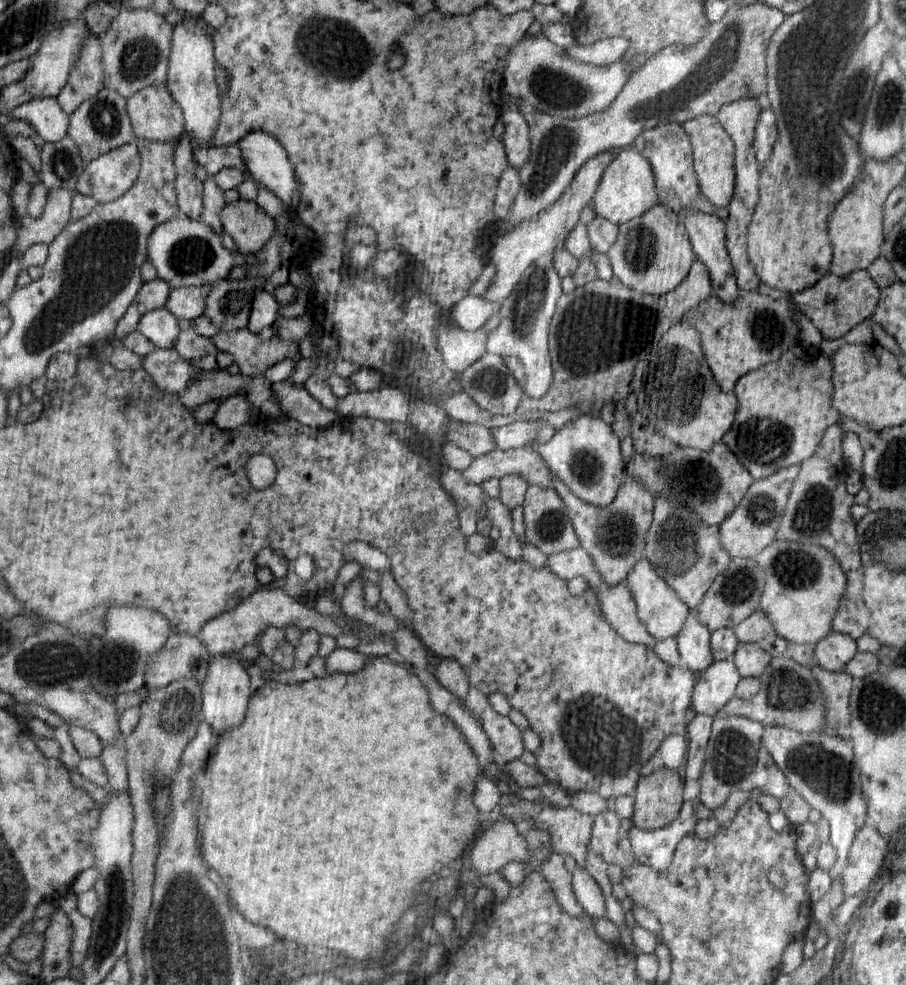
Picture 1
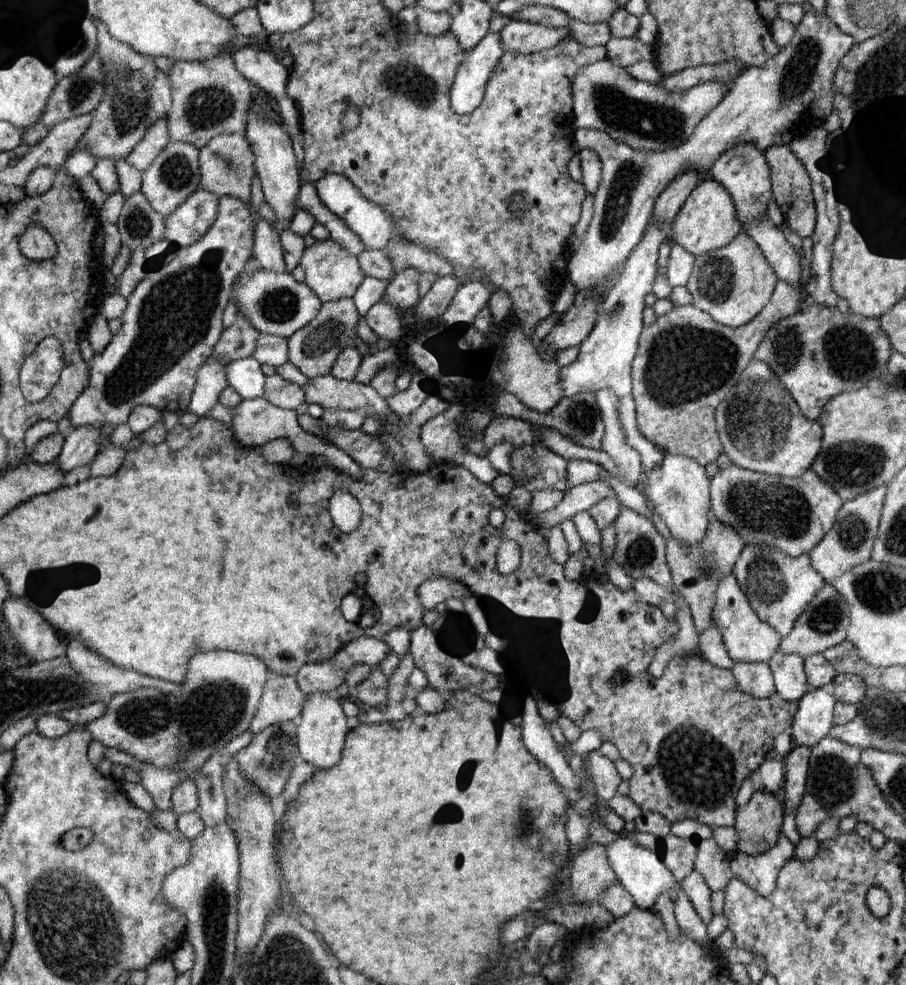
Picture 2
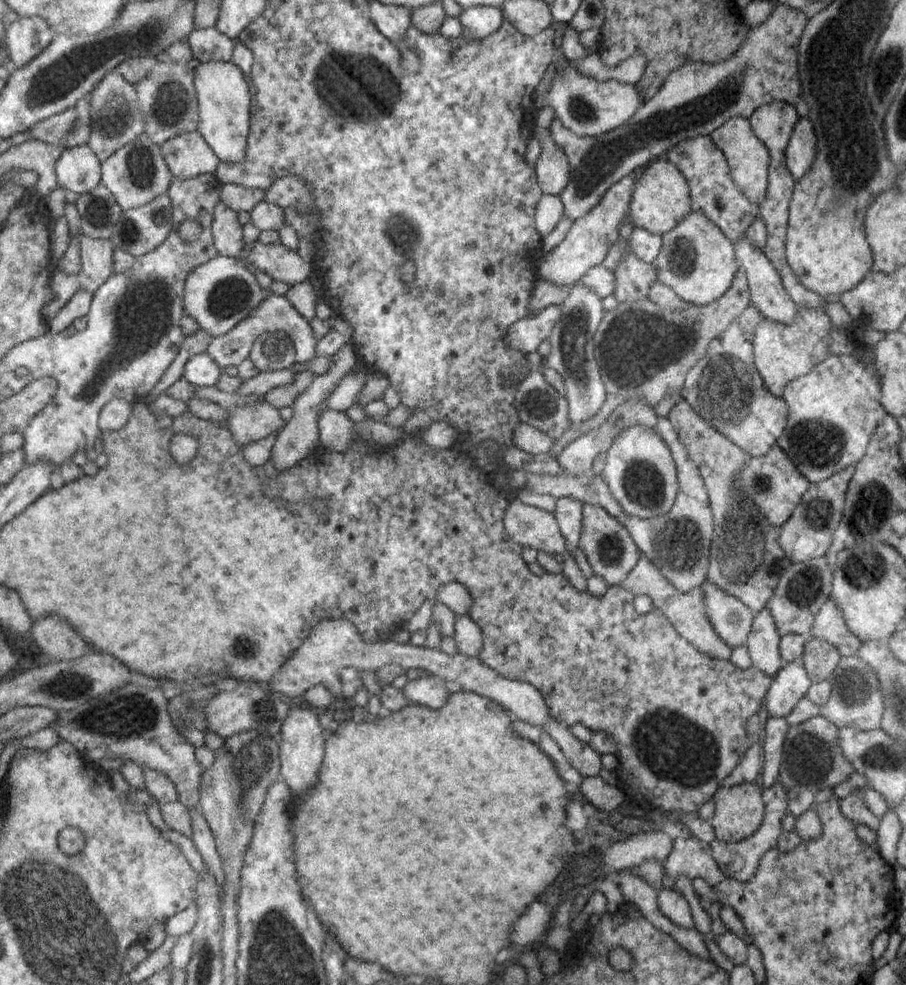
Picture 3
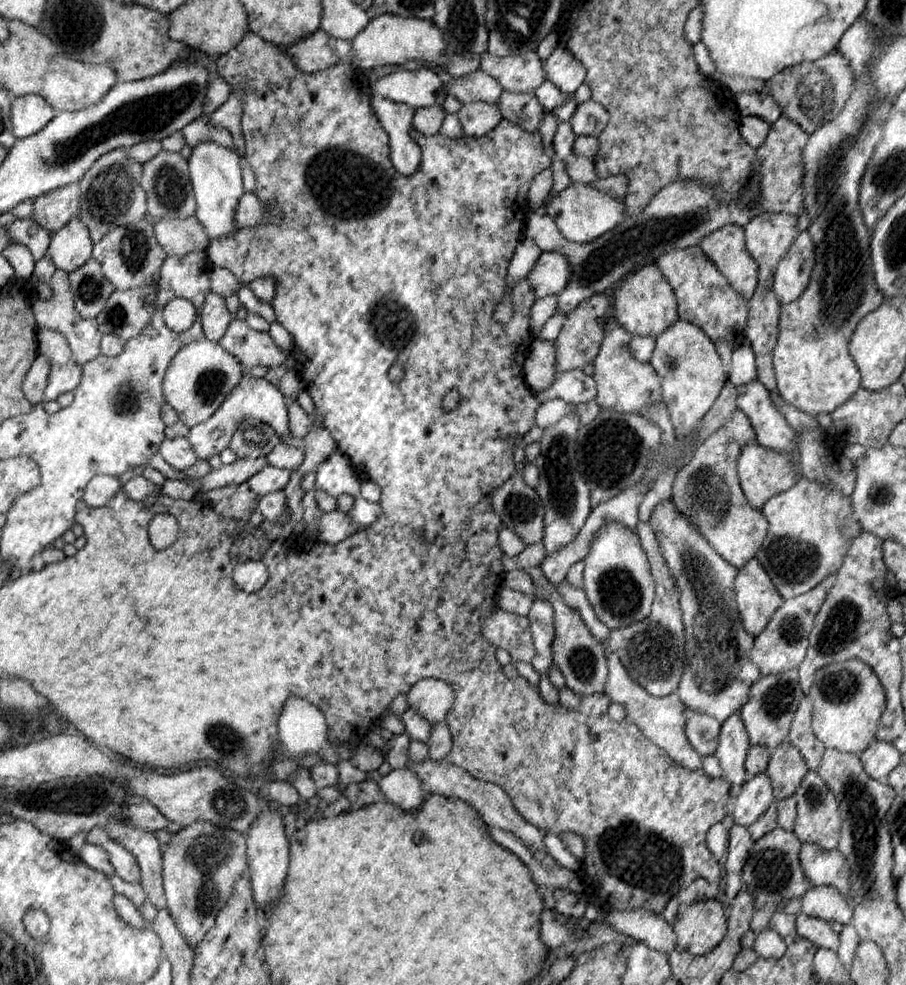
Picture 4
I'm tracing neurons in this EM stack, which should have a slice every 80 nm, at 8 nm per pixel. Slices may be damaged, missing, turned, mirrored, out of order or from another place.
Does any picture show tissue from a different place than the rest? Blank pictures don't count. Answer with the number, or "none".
none

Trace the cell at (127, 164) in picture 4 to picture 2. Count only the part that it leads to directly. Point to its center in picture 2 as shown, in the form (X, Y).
(157, 140)

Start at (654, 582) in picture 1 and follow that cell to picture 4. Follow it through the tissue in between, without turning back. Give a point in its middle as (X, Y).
(703, 731)

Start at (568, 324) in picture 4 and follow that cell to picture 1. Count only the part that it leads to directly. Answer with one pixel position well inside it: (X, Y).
(516, 250)

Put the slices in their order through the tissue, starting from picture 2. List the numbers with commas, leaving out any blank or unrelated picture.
2, 1, 3, 4

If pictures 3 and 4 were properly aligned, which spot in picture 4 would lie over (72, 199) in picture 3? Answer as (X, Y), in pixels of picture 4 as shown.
(62, 277)

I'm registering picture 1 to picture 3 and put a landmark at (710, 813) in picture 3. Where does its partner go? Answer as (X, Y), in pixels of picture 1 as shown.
(629, 804)

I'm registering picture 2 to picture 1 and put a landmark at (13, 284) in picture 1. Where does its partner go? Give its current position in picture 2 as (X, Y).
(95, 338)

